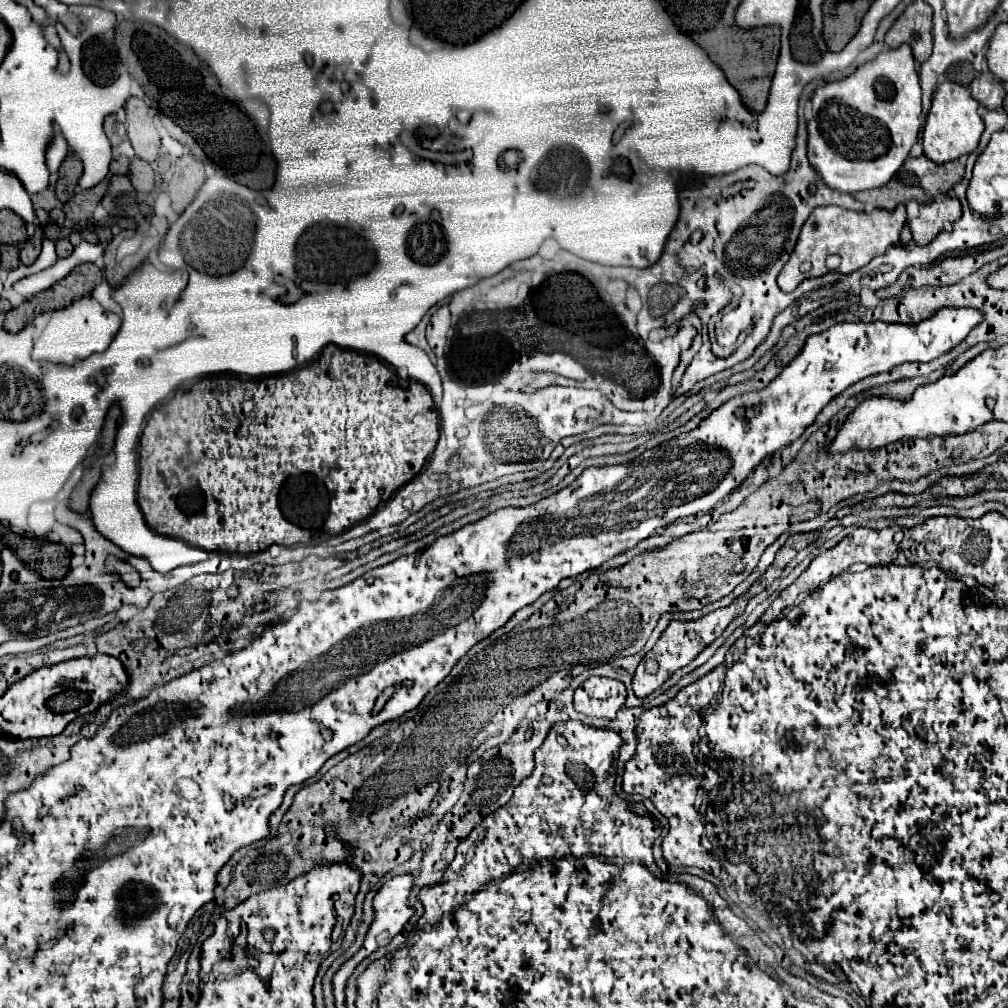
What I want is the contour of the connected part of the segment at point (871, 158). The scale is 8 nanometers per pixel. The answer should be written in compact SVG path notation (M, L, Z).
M902 44L896 50L884 50L874 62L860 66L846 80L830 82L814 92L812 120L808 122L808 160L822 180L834 190L854 194L860 190L884 186L904 164L910 148L918 140L920 110L922 90L910 46Z

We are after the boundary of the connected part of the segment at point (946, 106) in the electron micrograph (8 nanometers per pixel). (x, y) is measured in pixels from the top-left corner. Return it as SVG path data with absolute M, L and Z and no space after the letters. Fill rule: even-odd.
M954 82L940 84L938 90L934 92L932 108L928 112L922 130L924 156L938 164L946 164L950 160L958 160L960 156L968 156L970 152L976 150L982 132L984 132L984 122L978 116L978 102L972 98L970 90Z

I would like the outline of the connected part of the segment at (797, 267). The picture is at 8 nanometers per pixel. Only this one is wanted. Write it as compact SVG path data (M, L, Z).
M900 204L896 210L872 210L872 212L852 212L844 210L840 206L822 206L816 208L806 224L802 226L800 238L794 246L794 252L790 254L788 264L782 268L778 276L778 286L782 292L792 292L798 284L802 284L808 278L818 278L828 272L826 268L826 256L838 254L842 258L842 264L838 272L852 274L854 270L866 266L874 256L884 254L890 246L896 246L900 242L900 232L906 224L906 208Z

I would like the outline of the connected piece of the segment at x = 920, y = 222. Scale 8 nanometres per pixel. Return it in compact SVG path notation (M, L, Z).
M944 196L940 200L922 204L920 216L912 218L908 226L912 230L914 242L918 246L926 246L930 244L930 240L934 240L942 232L946 222L956 222L960 216L962 216L962 208L960 208L958 198Z

